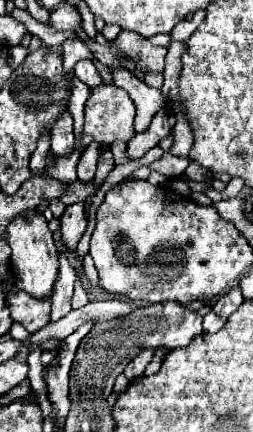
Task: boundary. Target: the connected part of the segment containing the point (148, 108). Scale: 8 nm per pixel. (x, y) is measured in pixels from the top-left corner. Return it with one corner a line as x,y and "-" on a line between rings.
115,67
111,69
111,77
113,83
121,89
125,89
129,93
129,97
133,99
135,107
137,107
137,115
135,115
135,131
143,133
149,129
153,115
165,107
165,101
161,97
159,89
147,87
143,81
139,81
135,75
131,75
127,69
123,67

